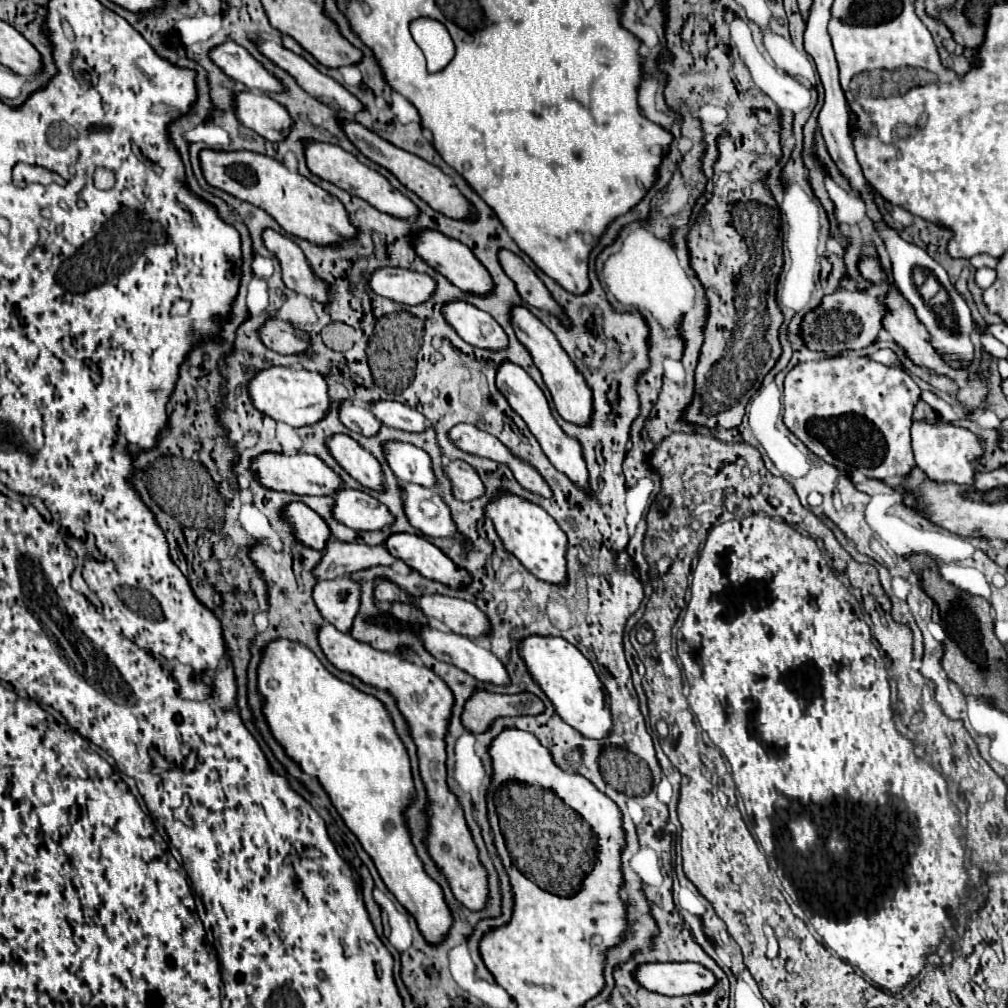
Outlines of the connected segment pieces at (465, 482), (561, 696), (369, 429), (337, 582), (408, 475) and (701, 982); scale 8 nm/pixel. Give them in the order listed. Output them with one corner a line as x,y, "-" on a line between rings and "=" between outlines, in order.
453,460
449,464
443,464
443,470
451,482
451,494
457,500
475,500
483,494
483,482
479,480
477,472
461,460
=
527,636
519,642
519,656
525,662
531,678
545,692
555,706
555,712
563,722
573,726
587,738
603,738
611,730
609,704
605,702
605,690
599,682
589,660
567,640
559,636
=
341,402
339,404
339,420
353,432
359,432
363,436
377,434
381,422
363,406
357,406
353,402
=
345,576
317,582
313,588
313,600
327,622
339,632
349,632
359,608
359,584
=
387,440
383,442
385,458
395,472
395,476
403,482
421,484
427,488
435,486
435,478
429,464
429,454
413,444
399,442
399,440
=
647,962
639,964
633,976
645,990
665,996
693,994
715,984
711,970
693,962

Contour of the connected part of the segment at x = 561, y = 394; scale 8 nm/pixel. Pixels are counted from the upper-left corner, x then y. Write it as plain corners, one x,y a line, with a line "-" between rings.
511,306
511,326
513,326
519,342
529,350
535,366
539,368
539,372
545,380
545,386
549,388
549,392
553,396
559,416
573,424
587,424
587,418
591,416
591,390
583,382
583,376
575,370
573,362
567,358
565,350
559,346
553,332
539,318
535,318
525,306

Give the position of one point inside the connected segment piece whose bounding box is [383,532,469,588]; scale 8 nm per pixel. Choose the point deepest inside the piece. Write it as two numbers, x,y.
419,554

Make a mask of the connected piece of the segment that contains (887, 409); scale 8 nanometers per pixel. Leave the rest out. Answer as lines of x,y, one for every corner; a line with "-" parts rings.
869,356
799,362
785,376
783,420
825,462
887,482
915,466
909,428
919,394
921,390
909,374
873,362

